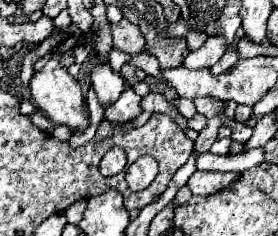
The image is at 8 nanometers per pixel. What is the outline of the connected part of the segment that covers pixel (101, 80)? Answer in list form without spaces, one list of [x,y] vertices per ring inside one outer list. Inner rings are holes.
[[[104,63],[104,65],[96,65],[90,77],[100,107],[110,107],[112,103],[116,103],[116,99],[124,91],[124,79],[120,77],[120,73],[112,71],[110,65]]]

